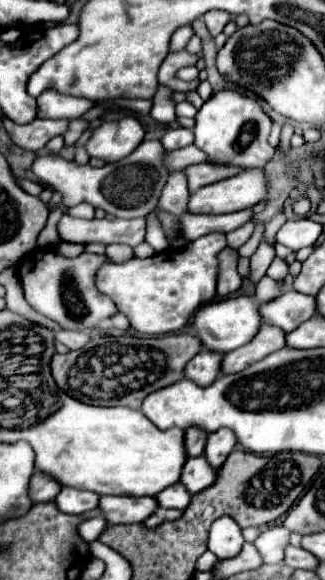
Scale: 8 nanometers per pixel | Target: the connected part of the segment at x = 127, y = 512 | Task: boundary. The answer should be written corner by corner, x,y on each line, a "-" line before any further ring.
101,496
99,498
99,510
101,516
109,524
135,524
147,520
149,514
153,514
157,508
155,498
143,496

